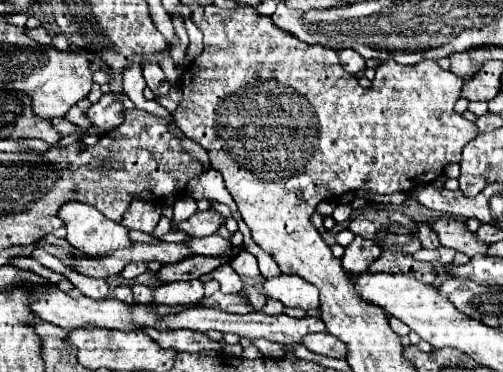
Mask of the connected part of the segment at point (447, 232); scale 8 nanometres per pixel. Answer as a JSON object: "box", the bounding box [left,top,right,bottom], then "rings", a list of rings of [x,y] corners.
{"box":[421,217,487,257],"rings":[[[439,217],[437,221],[421,221],[427,223],[437,235],[443,247],[451,247],[455,251],[461,251],[469,257],[477,255],[477,253],[487,253],[487,243],[475,241],[475,235],[465,227],[463,221],[455,219],[455,217]]]}

